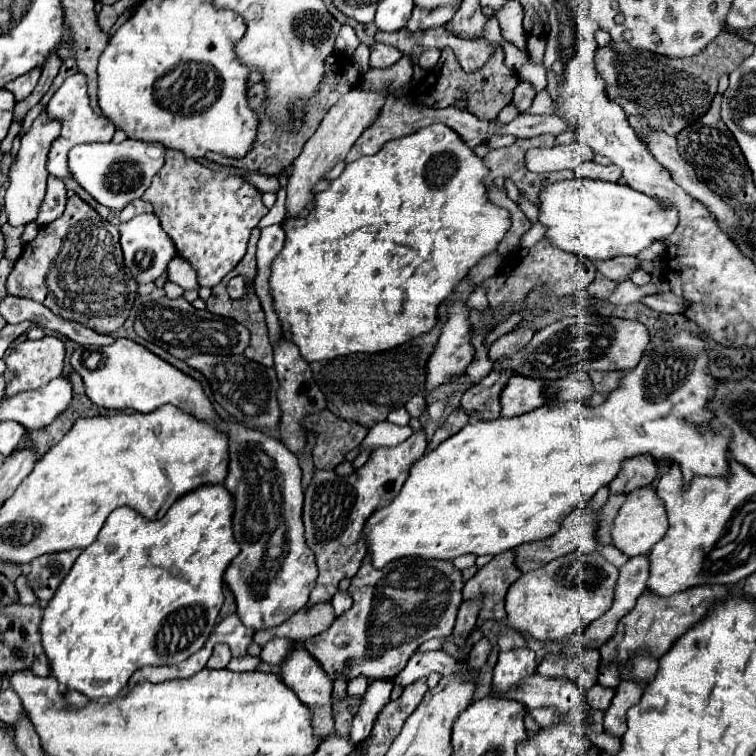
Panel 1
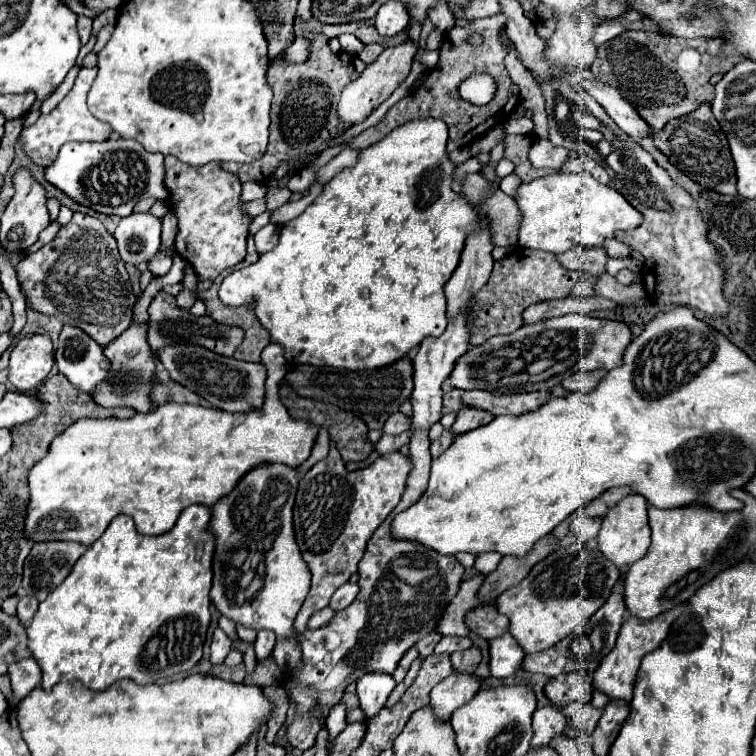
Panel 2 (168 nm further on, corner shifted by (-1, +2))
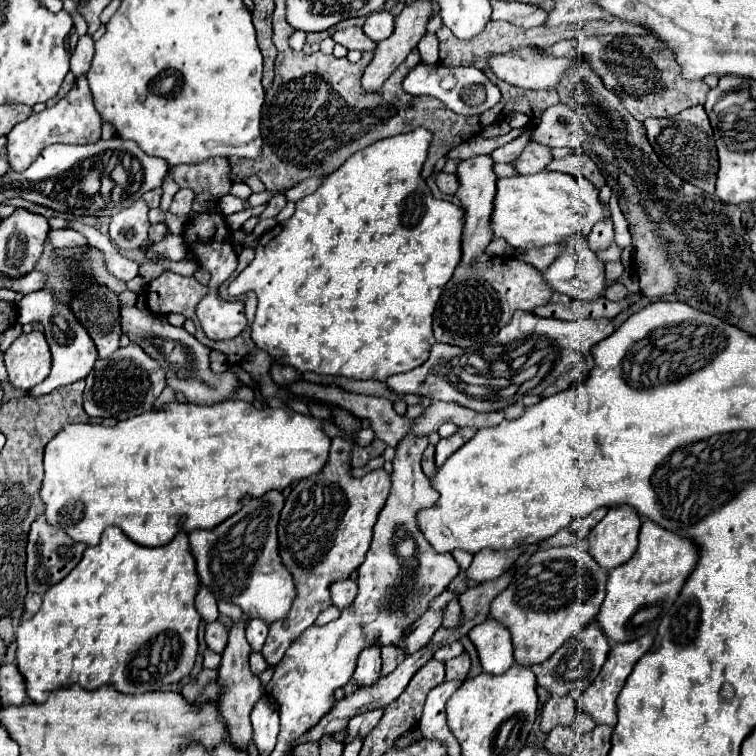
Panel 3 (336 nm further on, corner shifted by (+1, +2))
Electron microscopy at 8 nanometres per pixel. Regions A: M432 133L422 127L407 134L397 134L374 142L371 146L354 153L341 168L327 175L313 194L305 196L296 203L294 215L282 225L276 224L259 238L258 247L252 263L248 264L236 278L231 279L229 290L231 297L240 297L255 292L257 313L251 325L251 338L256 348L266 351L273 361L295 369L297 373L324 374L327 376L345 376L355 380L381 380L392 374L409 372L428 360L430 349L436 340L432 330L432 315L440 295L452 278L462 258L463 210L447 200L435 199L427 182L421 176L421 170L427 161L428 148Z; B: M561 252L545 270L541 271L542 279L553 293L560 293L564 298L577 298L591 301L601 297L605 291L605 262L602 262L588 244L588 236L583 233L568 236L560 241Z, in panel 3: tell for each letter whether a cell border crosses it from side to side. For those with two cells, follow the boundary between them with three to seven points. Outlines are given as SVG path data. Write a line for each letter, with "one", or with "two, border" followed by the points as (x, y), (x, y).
A: one
B: one

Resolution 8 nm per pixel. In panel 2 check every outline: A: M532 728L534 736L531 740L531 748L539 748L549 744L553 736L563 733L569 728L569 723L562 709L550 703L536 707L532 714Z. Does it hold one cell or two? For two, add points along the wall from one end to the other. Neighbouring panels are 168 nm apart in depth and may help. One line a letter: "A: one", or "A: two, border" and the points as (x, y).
A: one

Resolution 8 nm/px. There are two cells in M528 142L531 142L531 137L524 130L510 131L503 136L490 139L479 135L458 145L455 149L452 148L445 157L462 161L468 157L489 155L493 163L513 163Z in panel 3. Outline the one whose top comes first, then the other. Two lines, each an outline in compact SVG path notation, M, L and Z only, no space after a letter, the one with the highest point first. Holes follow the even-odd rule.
M515 130L503 136L501 135L490 139L482 138L480 135L475 136L475 138L468 140L468 142L458 145L455 149L452 148L452 150L449 150L445 157L462 161L468 157L490 155L495 148L513 142L513 140L516 140L524 133L524 130Z
M524 133L516 140L513 140L513 142L495 148L489 156L492 158L493 163L513 163L519 154L521 154L522 150L524 150L528 142L531 142L531 137Z

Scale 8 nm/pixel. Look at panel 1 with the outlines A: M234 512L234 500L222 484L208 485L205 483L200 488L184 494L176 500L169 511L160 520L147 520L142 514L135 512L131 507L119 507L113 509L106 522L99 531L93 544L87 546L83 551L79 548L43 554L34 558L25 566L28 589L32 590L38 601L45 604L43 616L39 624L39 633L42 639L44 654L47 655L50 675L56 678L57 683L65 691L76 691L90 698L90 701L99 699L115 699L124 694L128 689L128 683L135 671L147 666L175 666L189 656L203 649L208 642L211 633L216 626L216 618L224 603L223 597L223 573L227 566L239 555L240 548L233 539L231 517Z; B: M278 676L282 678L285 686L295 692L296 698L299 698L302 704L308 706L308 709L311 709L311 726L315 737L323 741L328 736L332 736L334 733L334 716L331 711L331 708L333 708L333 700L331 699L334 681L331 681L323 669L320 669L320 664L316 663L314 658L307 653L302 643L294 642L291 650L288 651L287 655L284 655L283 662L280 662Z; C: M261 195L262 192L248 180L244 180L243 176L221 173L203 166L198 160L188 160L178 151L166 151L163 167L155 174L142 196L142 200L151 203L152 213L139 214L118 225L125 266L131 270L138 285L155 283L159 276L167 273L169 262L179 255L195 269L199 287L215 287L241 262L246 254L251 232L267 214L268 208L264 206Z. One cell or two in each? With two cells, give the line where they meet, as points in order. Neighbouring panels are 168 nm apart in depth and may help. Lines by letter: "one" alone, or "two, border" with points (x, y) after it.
A: two, border (82, 551), (63, 578), (45, 604)
B: one
C: two, border (152, 213), (159, 220), (162, 229), (170, 237), (177, 254)

